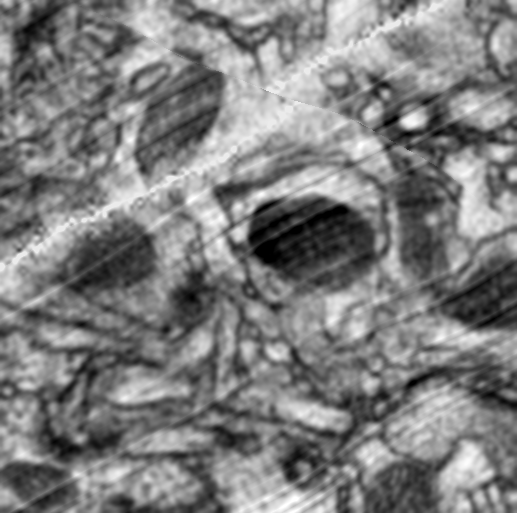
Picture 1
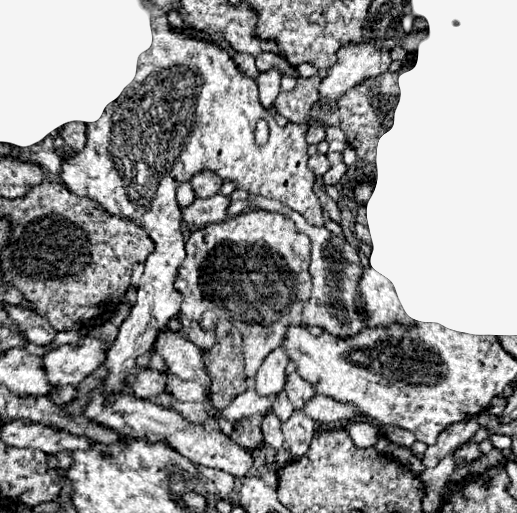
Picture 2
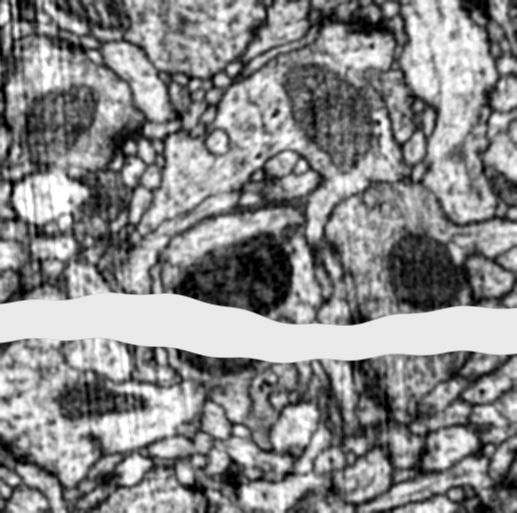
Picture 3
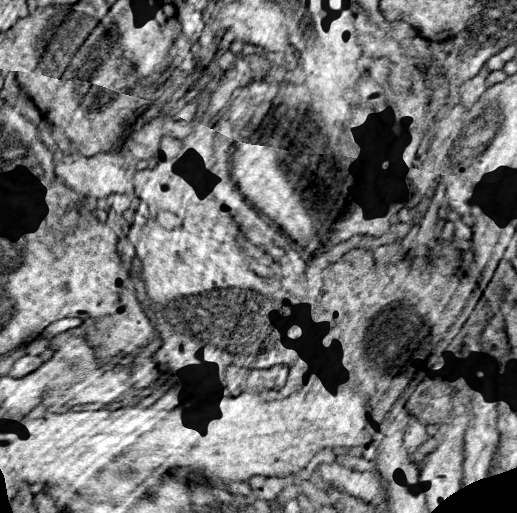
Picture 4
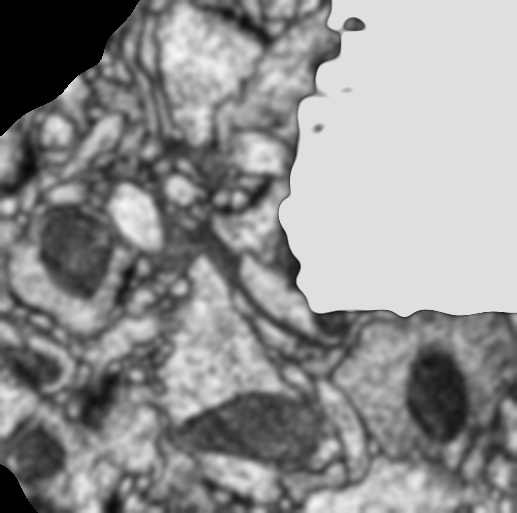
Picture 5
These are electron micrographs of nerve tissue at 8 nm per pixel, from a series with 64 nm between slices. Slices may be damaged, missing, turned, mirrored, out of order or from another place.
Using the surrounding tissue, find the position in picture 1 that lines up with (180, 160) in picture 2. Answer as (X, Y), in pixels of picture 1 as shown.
(201, 146)

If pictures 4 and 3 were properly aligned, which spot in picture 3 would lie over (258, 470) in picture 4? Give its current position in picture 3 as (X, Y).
(491, 68)

